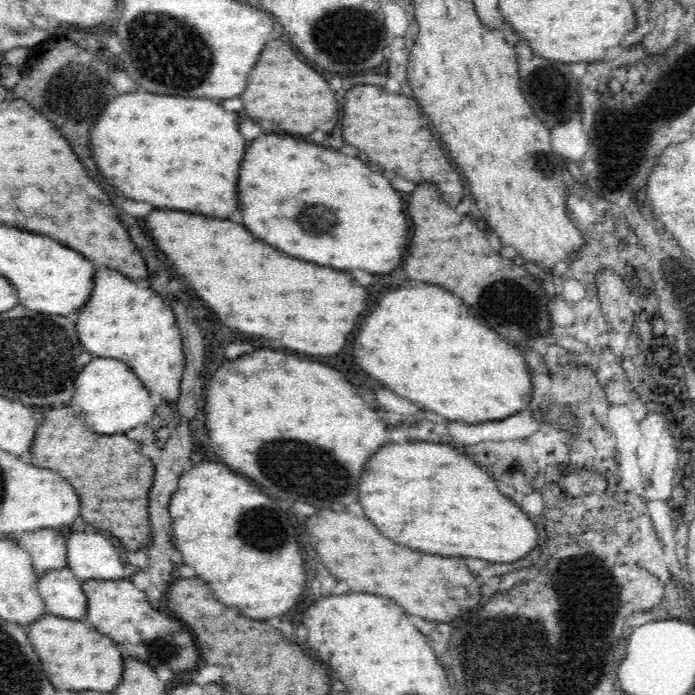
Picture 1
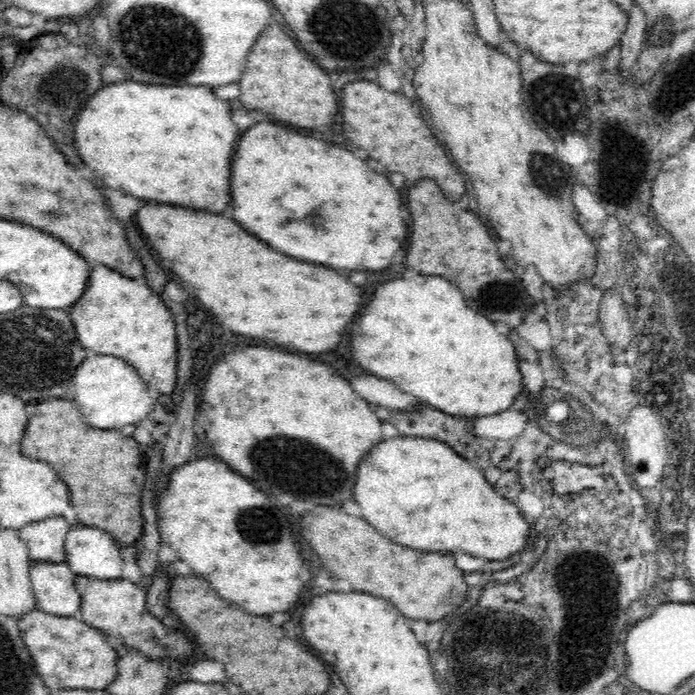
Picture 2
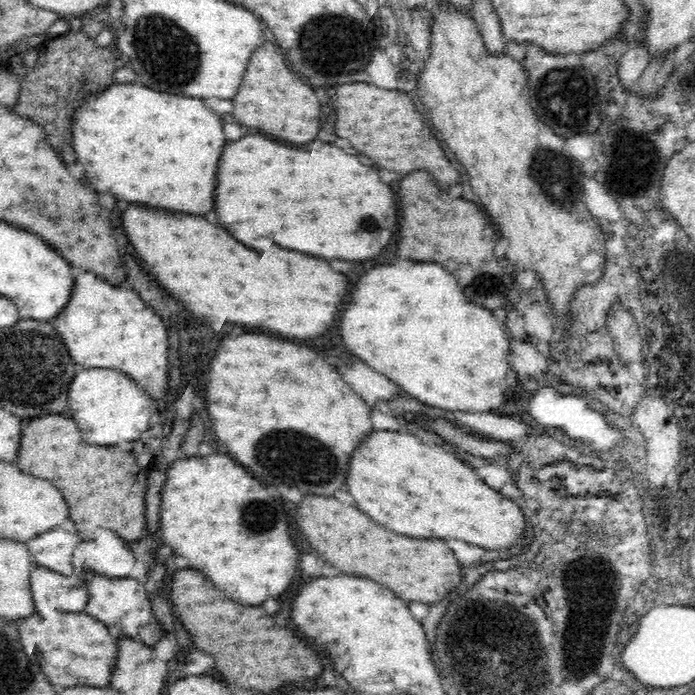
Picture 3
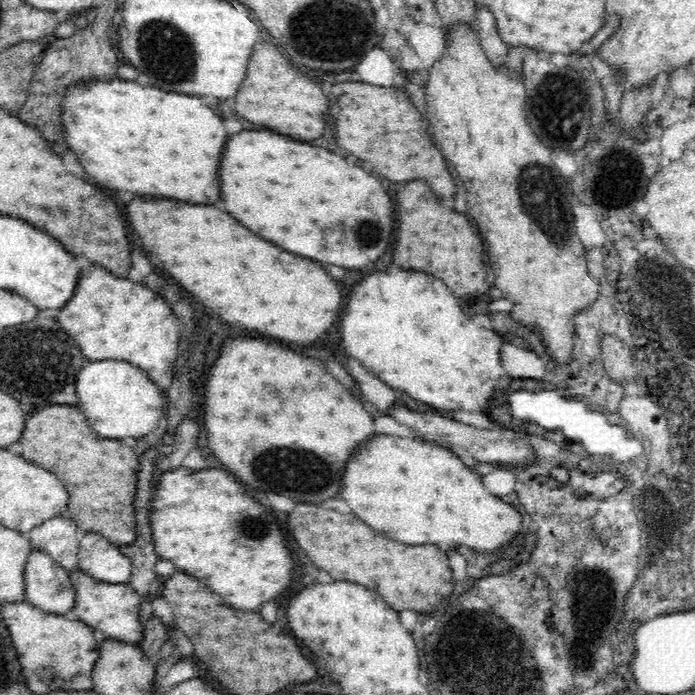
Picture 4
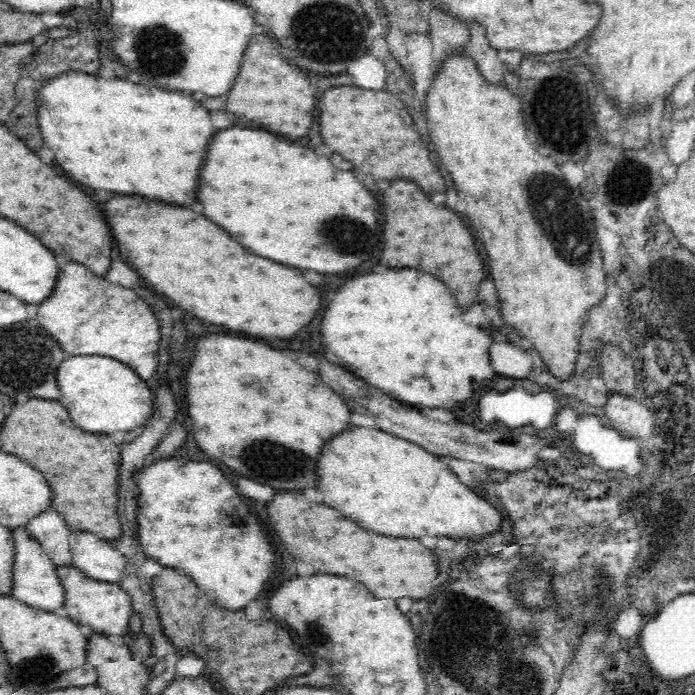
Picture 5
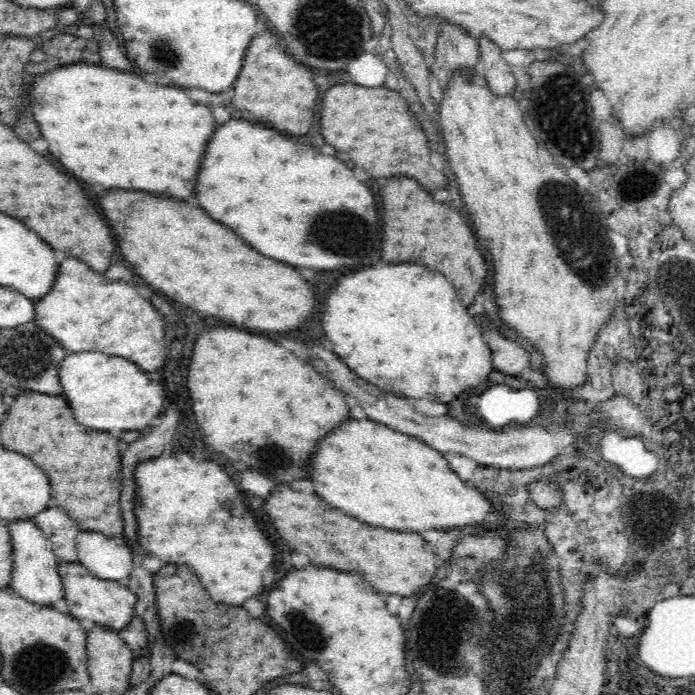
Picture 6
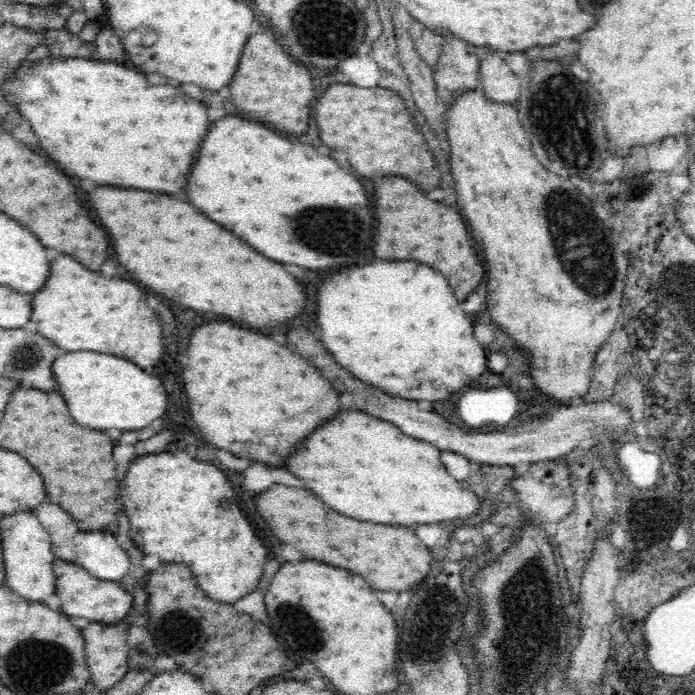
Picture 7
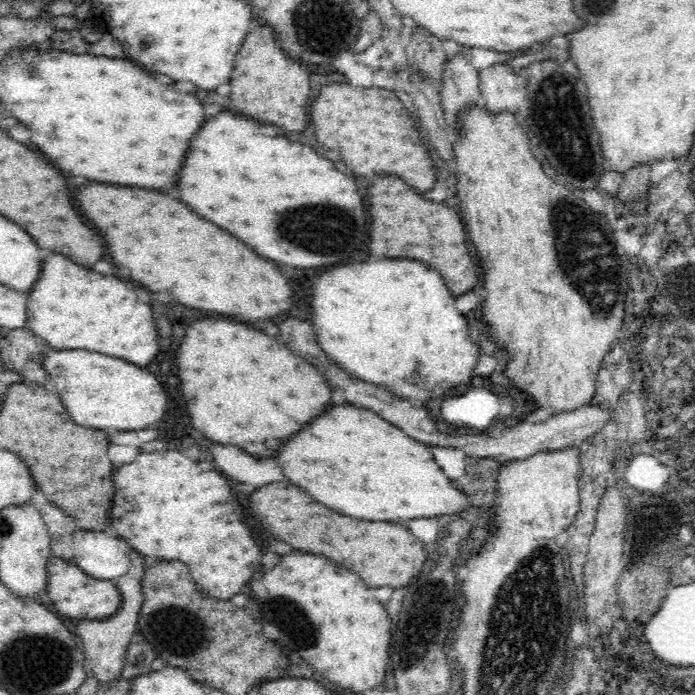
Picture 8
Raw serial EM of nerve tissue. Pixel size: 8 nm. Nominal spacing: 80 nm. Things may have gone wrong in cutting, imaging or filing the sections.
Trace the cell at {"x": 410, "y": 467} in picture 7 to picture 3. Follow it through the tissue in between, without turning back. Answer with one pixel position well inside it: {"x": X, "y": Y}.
{"x": 396, "y": 481}

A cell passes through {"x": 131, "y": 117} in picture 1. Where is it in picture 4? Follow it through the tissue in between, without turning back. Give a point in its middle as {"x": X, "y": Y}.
{"x": 153, "y": 143}

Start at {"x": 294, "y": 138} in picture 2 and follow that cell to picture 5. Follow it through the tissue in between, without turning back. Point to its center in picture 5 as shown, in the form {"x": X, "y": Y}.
{"x": 281, "y": 201}

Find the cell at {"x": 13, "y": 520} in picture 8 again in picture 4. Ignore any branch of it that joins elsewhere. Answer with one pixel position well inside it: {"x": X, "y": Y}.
{"x": 47, "y": 587}

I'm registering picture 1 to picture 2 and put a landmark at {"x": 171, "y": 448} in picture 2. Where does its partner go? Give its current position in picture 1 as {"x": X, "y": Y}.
{"x": 173, "y": 451}

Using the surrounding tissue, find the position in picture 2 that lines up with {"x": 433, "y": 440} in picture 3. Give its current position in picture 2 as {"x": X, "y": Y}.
{"x": 437, "y": 442}

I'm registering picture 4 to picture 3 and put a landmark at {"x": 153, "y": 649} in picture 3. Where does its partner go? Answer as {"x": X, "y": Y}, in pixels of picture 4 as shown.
{"x": 147, "y": 655}

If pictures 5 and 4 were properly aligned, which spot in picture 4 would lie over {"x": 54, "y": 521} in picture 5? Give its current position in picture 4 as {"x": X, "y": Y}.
{"x": 63, "y": 523}

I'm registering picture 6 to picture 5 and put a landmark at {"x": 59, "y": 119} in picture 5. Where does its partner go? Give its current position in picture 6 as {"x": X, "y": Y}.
{"x": 65, "y": 117}

